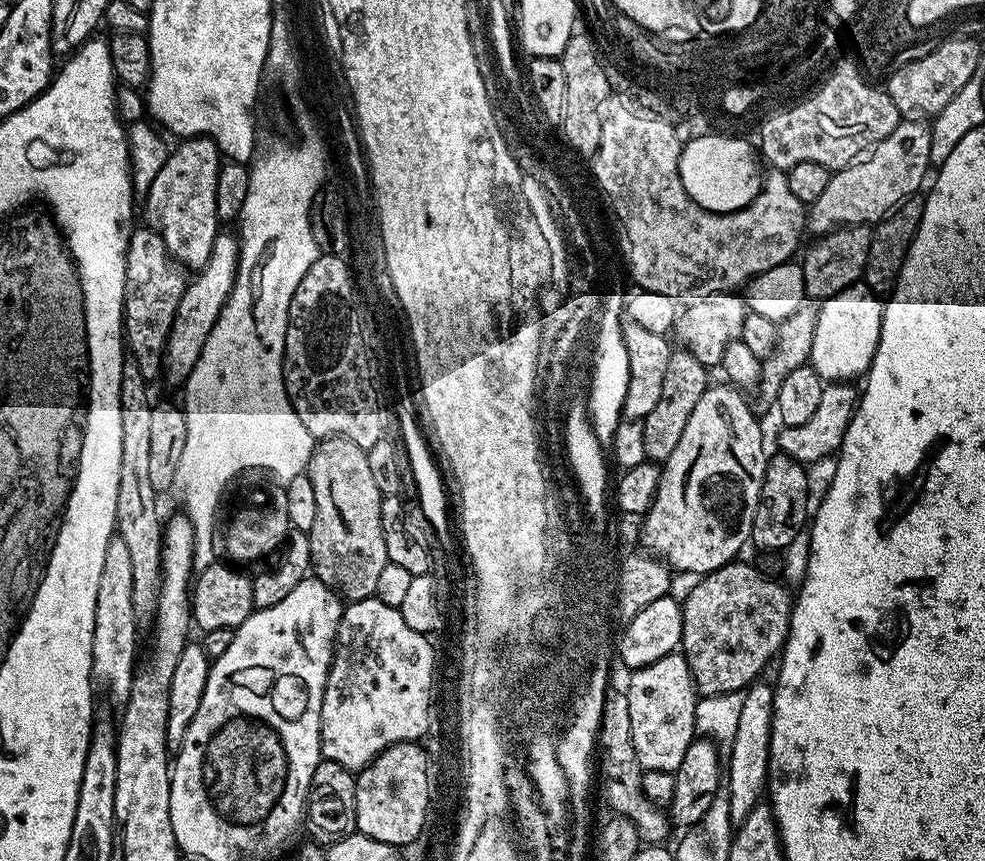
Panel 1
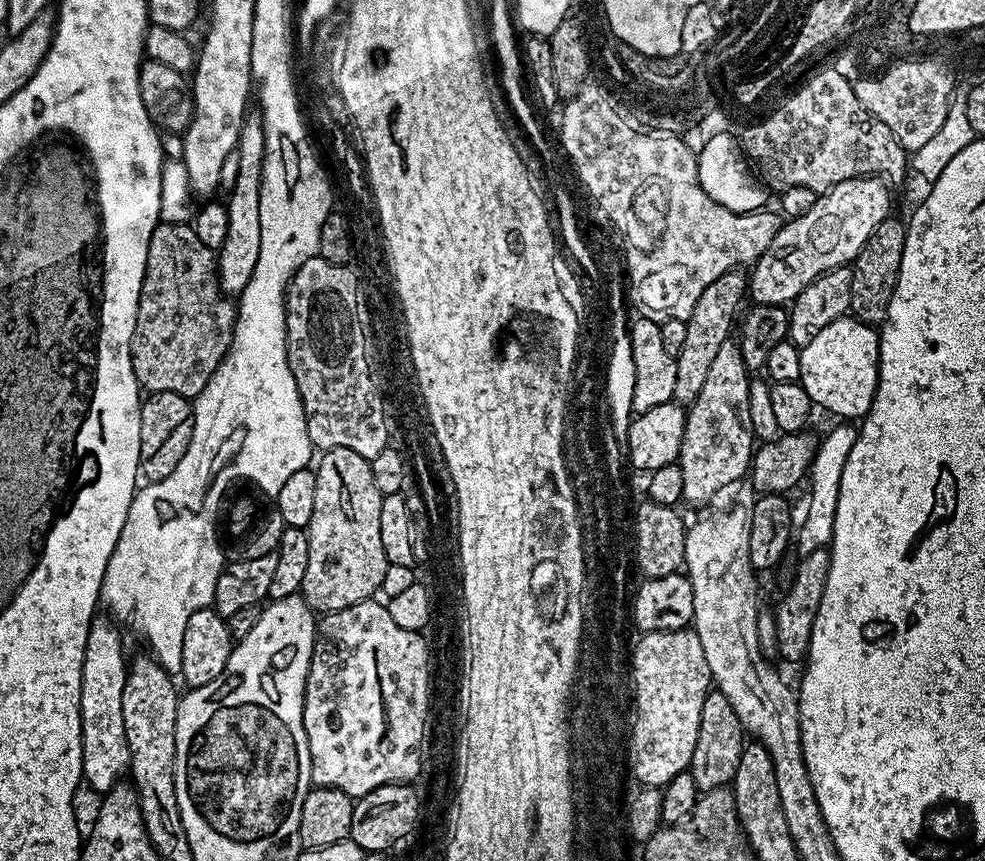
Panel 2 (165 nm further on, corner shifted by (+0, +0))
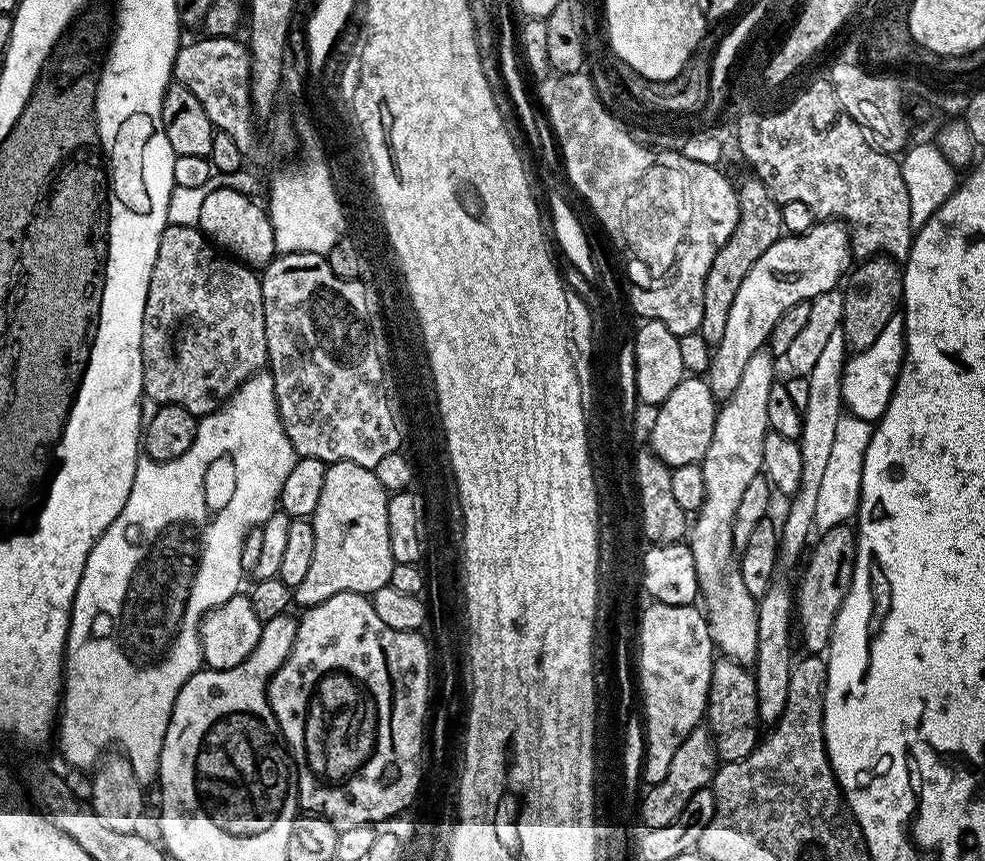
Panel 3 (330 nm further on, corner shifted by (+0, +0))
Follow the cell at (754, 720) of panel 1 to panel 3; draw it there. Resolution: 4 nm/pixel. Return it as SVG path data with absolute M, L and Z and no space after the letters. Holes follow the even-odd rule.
M843 331L830 334L829 340L826 341L826 347L822 350L822 354L818 357L818 363L814 366L814 370L810 370L810 374L806 377L810 386L810 394L806 397L806 406L804 407L802 418L802 434L799 438L799 446L802 454L802 478L801 486L798 491L791 495L787 501L788 513L784 516L784 524L779 525L780 529L780 560L785 564L792 564L796 559L805 555L806 549L809 547L810 539L808 535L814 532L814 510L818 506L818 490L822 486L822 477L826 474L826 470L830 467L830 453L834 450L834 438L838 435L838 422L846 414L846 407L842 394L842 380L844 366L849 360L850 349L848 343L844 340Z

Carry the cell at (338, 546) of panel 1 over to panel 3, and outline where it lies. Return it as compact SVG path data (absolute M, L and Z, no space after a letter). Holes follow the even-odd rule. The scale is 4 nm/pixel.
M334 462L328 465L322 495L318 498L318 506L310 517L314 526L314 558L310 561L310 571L306 573L306 578L302 578L302 582L298 582L294 589L295 603L301 604L301 609L318 606L326 602L326 598L334 598L334 594L371 594L391 585L392 571L397 562L390 550L389 495L371 468L358 466L358 462Z

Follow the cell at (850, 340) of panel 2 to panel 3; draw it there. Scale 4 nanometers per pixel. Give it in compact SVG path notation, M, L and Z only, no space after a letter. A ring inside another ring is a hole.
M896 313L887 323L884 334L878 342L866 351L855 353L849 357L844 366L842 394L845 407L851 415L860 417L868 423L875 423L885 413L886 406L893 396L898 374L905 354L905 318L903 313Z

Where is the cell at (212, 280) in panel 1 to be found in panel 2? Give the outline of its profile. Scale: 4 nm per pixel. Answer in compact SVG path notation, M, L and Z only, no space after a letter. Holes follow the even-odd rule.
M252 110L245 115L242 130L238 134L235 152L238 154L238 175L234 186L227 189L226 236L218 249L218 279L220 291L229 297L239 297L246 290L246 282L250 282L250 274L254 274L254 266L258 266L258 254L262 250L262 170L266 154L266 134L264 120L259 111Z

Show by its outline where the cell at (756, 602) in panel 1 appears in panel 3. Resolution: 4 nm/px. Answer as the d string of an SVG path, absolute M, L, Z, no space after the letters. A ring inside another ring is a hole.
M851 523L839 524L834 530L819 533L818 539L820 541L817 544L815 541L807 553L808 565L804 568L800 589L797 587L794 592L798 636L804 639L803 651L808 654L827 653L838 610L850 590L852 563L856 560L856 529Z

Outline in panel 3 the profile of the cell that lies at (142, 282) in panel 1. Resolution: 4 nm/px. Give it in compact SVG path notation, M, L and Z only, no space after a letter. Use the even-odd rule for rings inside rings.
M169 224L162 234L146 294L142 362L144 396L152 399L156 406L182 406L197 418L211 416L249 376L256 375L267 365L266 318L260 276L252 268L217 251L198 227Z

